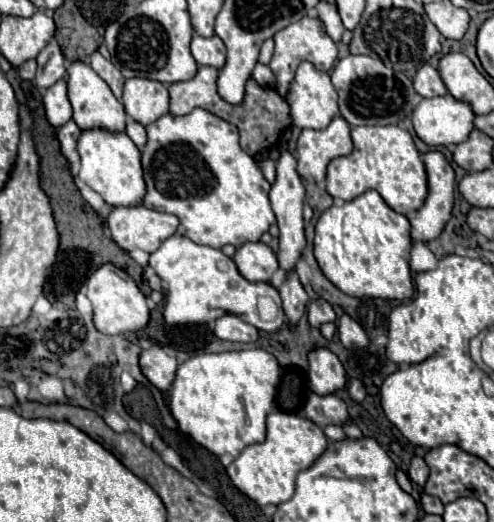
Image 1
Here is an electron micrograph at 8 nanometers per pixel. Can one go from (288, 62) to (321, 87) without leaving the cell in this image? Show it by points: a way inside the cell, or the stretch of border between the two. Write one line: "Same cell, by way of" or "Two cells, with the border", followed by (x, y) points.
Two cells, with the border (287, 100), (290, 85), (294, 80), (296, 71), (304, 61), (309, 61), (312, 65), (314, 65), (316, 69), (319, 69), (320, 71), (330, 73)

